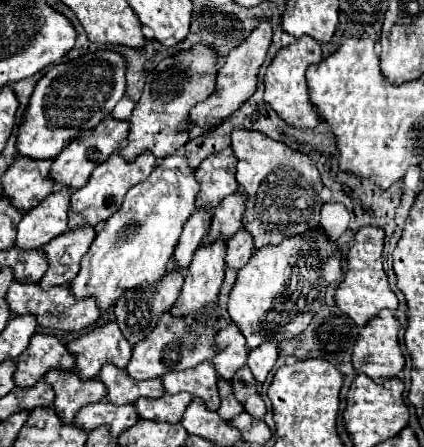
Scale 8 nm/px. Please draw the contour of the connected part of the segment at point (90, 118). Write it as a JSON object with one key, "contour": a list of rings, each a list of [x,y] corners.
{"contour":[[[99,49],[49,69],[35,85],[25,119],[19,127],[19,155],[31,159],[55,159],[65,145],[97,127],[97,123],[105,119],[125,95],[125,69],[125,57],[109,49]]]}

